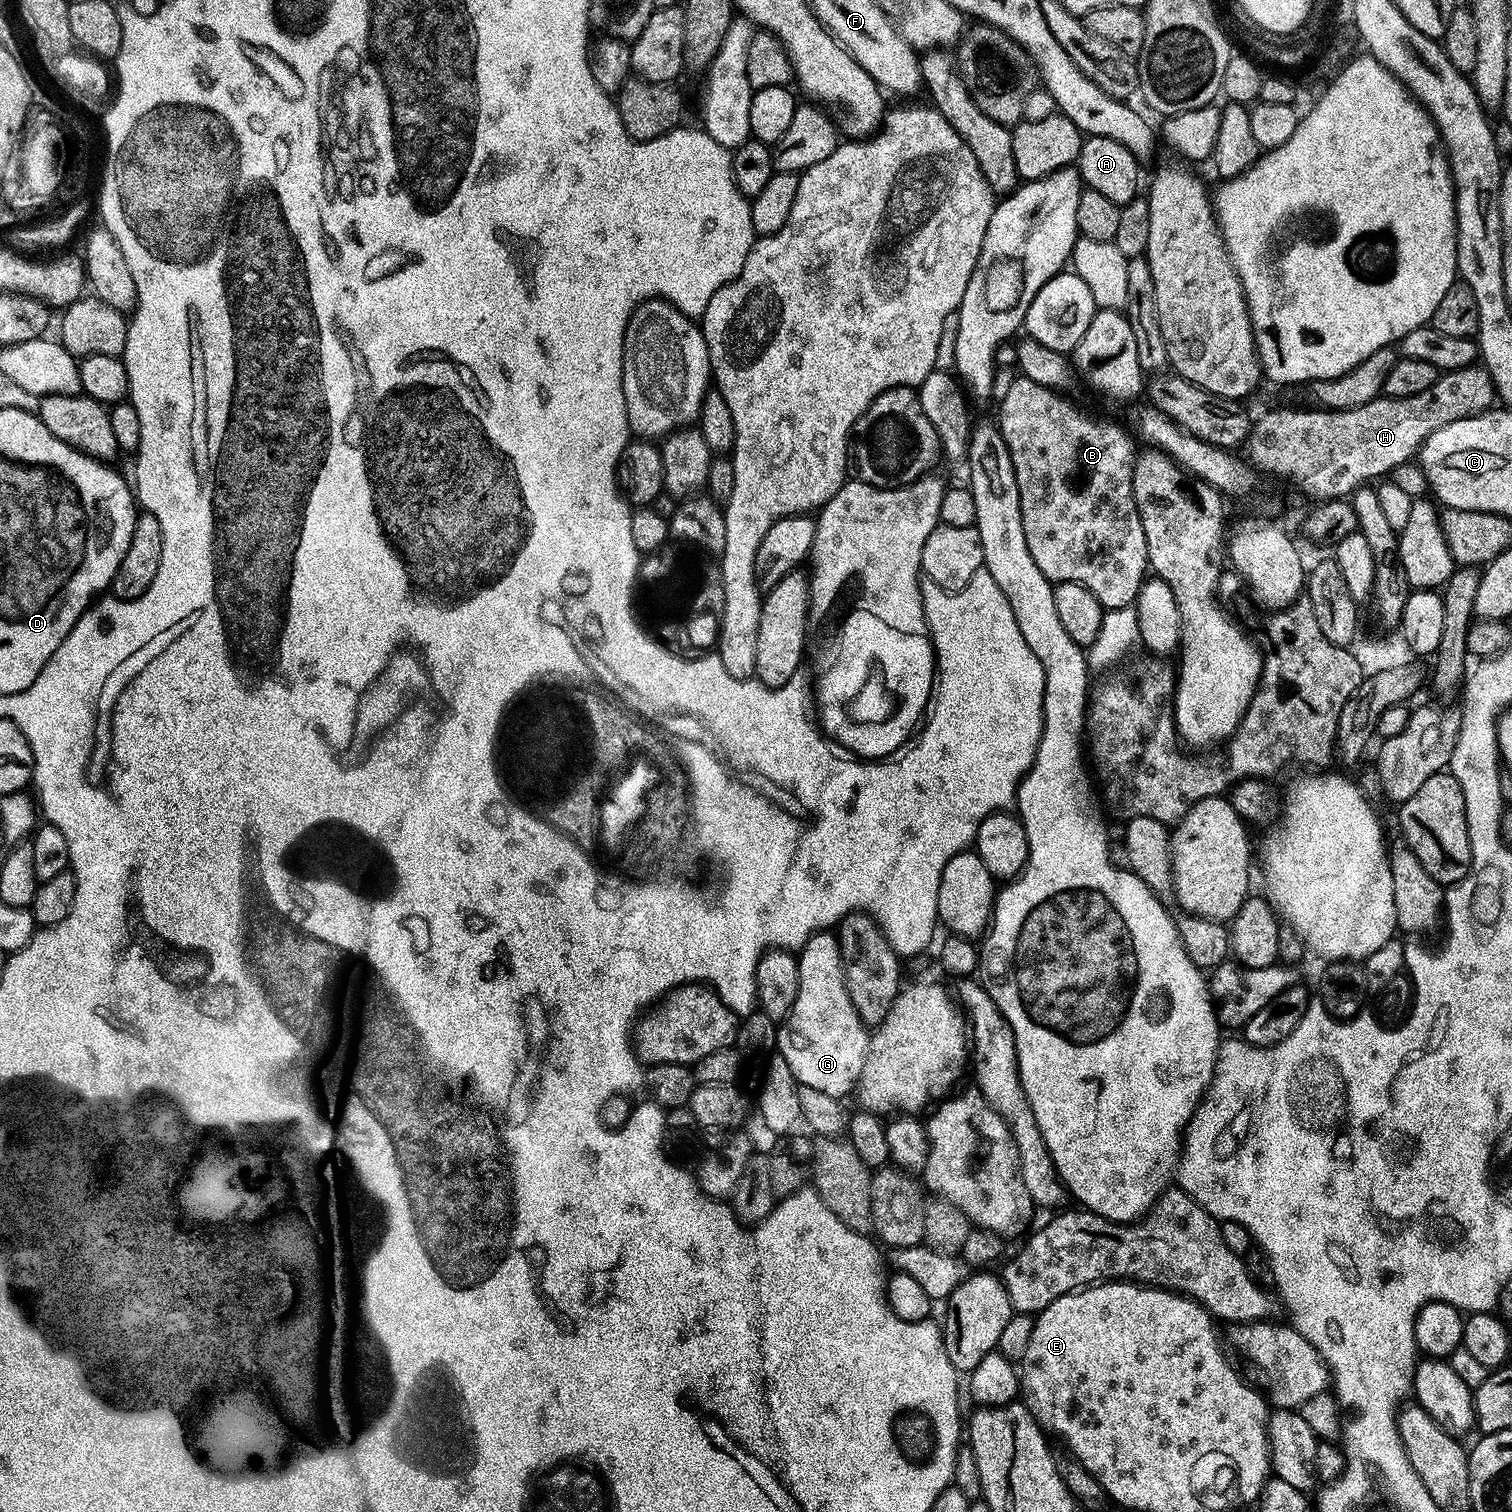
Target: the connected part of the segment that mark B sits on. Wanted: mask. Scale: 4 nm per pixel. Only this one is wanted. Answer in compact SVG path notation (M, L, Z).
M1016 378L1006 398L998 404L998 427L1010 450L1010 462L1014 462L1014 478L1018 482L1026 546L1030 546L1038 570L1048 580L1086 586L1105 610L1127 608L1135 605L1136 595L1149 571L1146 534L1132 497L1133 437L1130 432L1128 437L1122 425L1095 420L1060 396L1063 395L1059 391L1038 386L1038 382Z

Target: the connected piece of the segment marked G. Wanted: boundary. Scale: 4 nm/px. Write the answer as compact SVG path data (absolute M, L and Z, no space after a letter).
M831 931L818 932L799 949L798 959L798 998L794 998L792 1013L779 1025L775 1047L779 1056L786 1058L797 1084L822 1090L822 1094L847 1097L847 1092L860 1083L870 1032L850 1002L839 939Z

